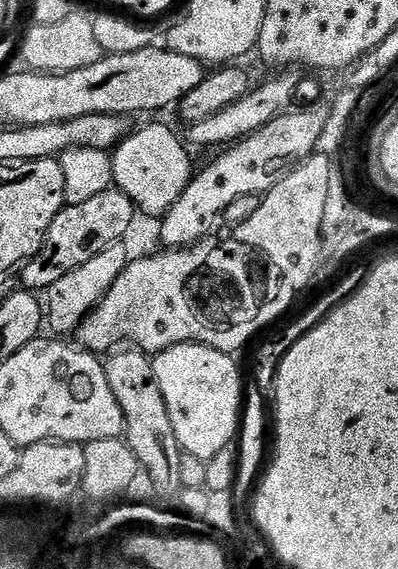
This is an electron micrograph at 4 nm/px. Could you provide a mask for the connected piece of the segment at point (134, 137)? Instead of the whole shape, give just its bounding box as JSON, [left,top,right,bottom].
[111,125,194,218]

